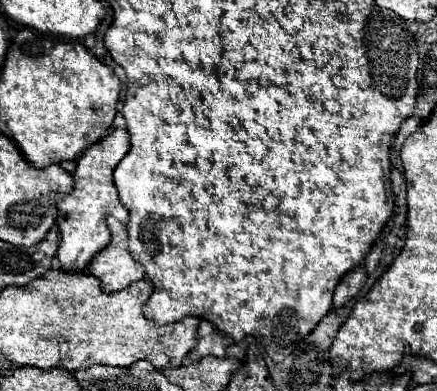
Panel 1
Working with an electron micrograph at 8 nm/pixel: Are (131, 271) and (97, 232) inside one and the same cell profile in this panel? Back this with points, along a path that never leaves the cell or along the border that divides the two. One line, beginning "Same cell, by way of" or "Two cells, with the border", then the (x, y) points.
Two cells, with the border (84, 272), (92, 264), (95, 256), (110, 244), (111, 233), (107, 226), (107, 218), (116, 217), (121, 223), (127, 225)

